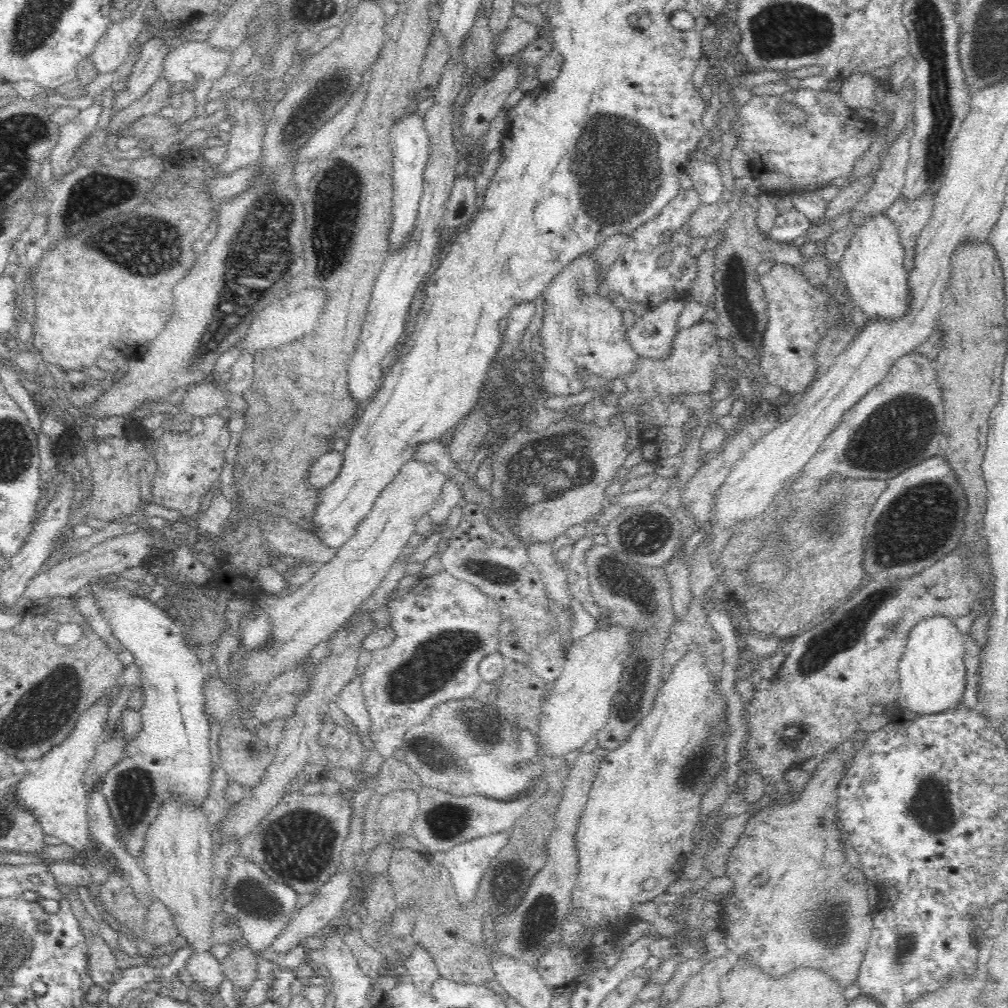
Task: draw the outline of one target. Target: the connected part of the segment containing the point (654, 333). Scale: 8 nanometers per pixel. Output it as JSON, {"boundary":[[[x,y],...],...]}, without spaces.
{"boundary":[[[688,298],[668,299],[657,307],[646,309],[645,314],[636,317],[634,326],[628,329],[628,341],[640,357],[664,360],[672,352],[674,338],[678,334],[678,316]]]}

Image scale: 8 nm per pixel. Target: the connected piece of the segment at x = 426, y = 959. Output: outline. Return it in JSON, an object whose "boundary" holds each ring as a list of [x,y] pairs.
{"boundary":[[[414,945],[416,948],[412,950],[407,959],[402,961],[404,968],[410,974],[410,978],[414,980],[416,988],[420,992],[428,992],[432,988],[432,982],[440,976],[432,956],[422,948],[422,946]]]}

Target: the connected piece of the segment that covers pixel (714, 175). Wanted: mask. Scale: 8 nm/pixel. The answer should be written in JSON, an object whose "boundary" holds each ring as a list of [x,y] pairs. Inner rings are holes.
{"boundary":[[[694,157],[686,164],[685,172],[691,176],[693,188],[699,192],[701,204],[714,204],[721,200],[721,194],[726,188],[718,163],[698,161]]]}

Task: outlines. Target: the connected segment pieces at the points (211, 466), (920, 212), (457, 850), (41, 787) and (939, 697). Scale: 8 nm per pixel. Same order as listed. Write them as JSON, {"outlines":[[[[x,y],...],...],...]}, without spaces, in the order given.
{"outlines":[[[[219,413],[195,417],[191,430],[174,433],[168,430],[158,438],[153,455],[157,469],[152,480],[152,503],[170,510],[179,510],[190,517],[200,508],[202,498],[208,494],[214,481],[220,480],[224,467],[224,454],[230,444],[228,421]]],[[[934,194],[920,196],[914,202],[906,202],[905,198],[900,196],[885,212],[898,229],[908,271],[914,268],[915,246],[922,229],[933,216],[934,203]]],[[[502,832],[482,836],[453,846],[446,852],[434,854],[434,860],[438,860],[442,867],[446,866],[452,874],[452,884],[456,888],[456,898],[460,904],[466,906],[470,904],[470,900],[474,900],[486,868],[508,842],[509,836]]],[[[100,697],[88,707],[78,718],[70,736],[54,745],[54,748],[40,759],[39,768],[35,772],[28,772],[14,786],[15,800],[37,817],[46,835],[56,837],[80,851],[93,848],[87,818],[89,792],[82,778],[96,756],[98,742],[110,734],[110,731],[106,730],[106,722],[111,704],[108,699]]],[[[934,615],[917,622],[909,632],[900,664],[899,681],[900,688],[896,700],[896,706],[900,709],[908,709],[919,715],[929,715],[950,711],[956,708],[963,700],[966,686],[965,667],[965,635],[954,625],[953,618],[944,615]]]]}

